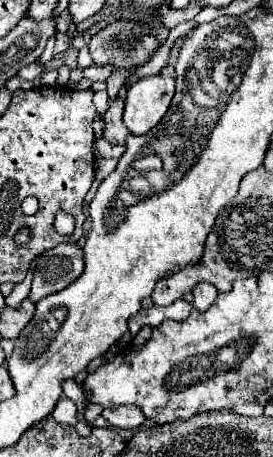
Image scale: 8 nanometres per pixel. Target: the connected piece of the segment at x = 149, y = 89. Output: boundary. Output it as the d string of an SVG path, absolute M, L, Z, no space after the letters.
M147 76L129 86L123 122L133 134L147 134L165 116L175 92L171 76Z

